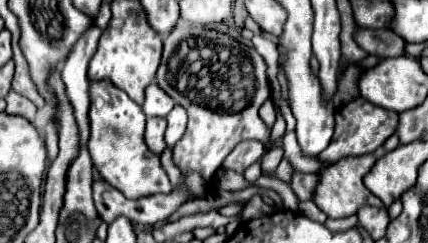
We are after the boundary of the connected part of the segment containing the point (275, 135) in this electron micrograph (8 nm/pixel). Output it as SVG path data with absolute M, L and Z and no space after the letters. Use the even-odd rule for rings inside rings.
M275 103L275 108L276 108L276 117L277 120L275 122L275 124L272 127L272 131L271 131L271 144L274 145L275 142L283 137L285 130L286 130L286 122L285 120L283 120L283 116L282 113L280 112L279 106Z

